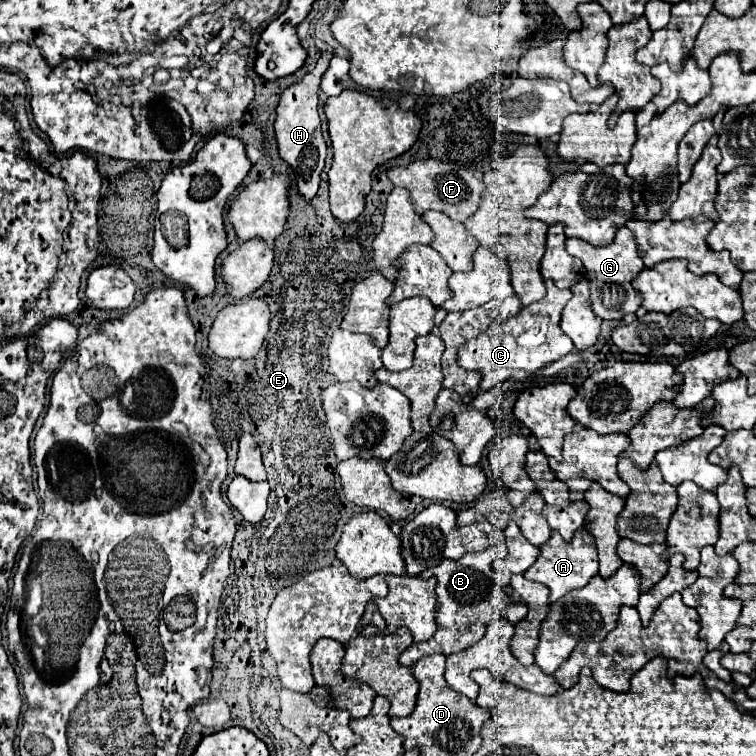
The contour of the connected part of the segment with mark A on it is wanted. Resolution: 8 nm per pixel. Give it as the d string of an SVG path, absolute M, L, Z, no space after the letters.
M578 529L570 541L564 541L558 531L552 531L552 537L540 547L540 551L542 553L534 561L534 565L524 573L524 577L550 587L550 603L558 601L572 589L584 587L590 577L598 573L598 549L594 543L594 535L590 535L590 531L586 529Z

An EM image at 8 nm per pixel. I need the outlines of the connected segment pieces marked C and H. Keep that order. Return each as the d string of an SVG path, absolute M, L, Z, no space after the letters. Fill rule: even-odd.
M548 281L544 299L528 307L522 307L522 311L508 319L506 323L492 323L486 333L464 343L458 353L458 363L468 371L474 369L482 371L484 377L480 389L486 391L500 385L508 377L516 375L516 371L536 373L544 365L574 351L574 343L560 329L560 311L570 301L570 295L572 295L570 289L558 289L552 281Z
M328 49L320 51L320 59L316 63L316 69L312 73L304 75L304 79L300 83L290 85L282 93L280 103L276 107L274 129L276 129L280 157L284 161L288 161L288 165L294 169L298 189L300 189L302 197L306 197L306 199L312 199L316 195L318 185L320 185L320 173L322 173L324 161L326 161L326 143L322 139L322 121L318 115L318 89L320 89L322 75L328 69L328 61L332 57L334 57L332 51L328 51Z

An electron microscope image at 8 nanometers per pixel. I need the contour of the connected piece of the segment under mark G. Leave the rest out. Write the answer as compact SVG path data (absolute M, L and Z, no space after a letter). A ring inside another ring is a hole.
M624 225L618 229L614 241L610 245L604 247L594 247L582 239L570 237L566 239L566 251L574 257L578 257L586 271L588 271L588 279L590 279L590 297L592 297L592 309L598 317L602 319L622 319L626 313L636 313L636 309L642 303L642 295L632 287L632 279L634 275L638 275L638 271L642 271L644 263L638 255L638 245L634 241L634 233Z

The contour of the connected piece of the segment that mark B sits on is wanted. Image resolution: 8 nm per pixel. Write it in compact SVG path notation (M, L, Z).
M490 545L486 551L478 553L464 553L460 559L444 559L440 565L436 565L434 577L438 579L436 595L438 595L438 615L436 621L440 627L452 627L452 625L470 625L474 621L480 621L488 625L494 619L506 617L510 623L518 623L526 615L526 603L524 601L512 601L508 605L508 599L502 599L502 591L494 581L494 569L492 561L506 555L506 545Z

